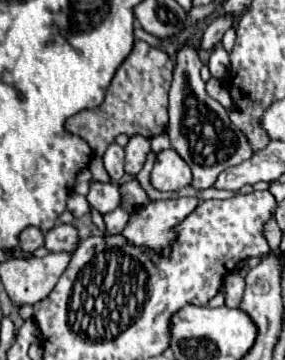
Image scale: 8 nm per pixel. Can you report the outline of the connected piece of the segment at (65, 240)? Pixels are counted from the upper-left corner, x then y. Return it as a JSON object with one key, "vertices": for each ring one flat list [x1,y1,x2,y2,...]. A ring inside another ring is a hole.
{"vertices":[[55,225,55,229,49,229,45,233,45,243,43,247,47,251,75,251,79,243,79,235,77,229,73,225]]}

